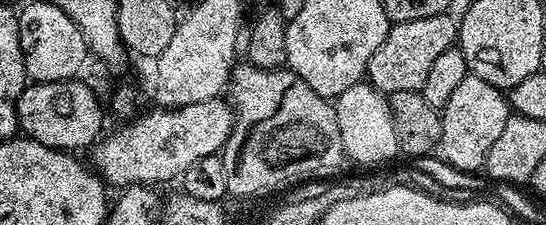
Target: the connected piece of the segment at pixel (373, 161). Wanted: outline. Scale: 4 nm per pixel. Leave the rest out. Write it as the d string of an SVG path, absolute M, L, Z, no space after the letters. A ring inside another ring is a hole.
M363 80L348 88L348 92L344 92L334 102L334 111L336 124L340 124L342 153L349 161L351 158L352 161L366 166L362 168L378 168L383 164L393 163L390 161L396 156L399 157L396 124L392 120L390 99L370 85L369 81Z

